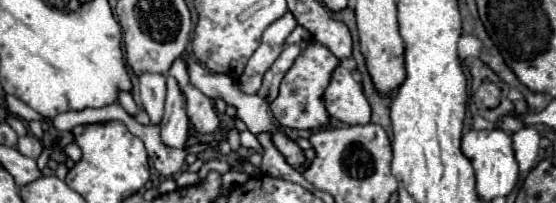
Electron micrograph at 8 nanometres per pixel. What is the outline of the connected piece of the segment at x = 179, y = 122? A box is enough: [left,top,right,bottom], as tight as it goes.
[160,77,188,149]

